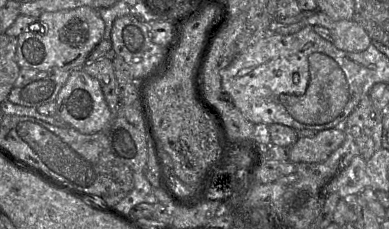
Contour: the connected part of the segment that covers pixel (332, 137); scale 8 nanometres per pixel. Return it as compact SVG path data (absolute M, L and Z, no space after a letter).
M341 127L325 129L312 137L298 138L288 148L288 161L319 163L336 150L345 140L345 132Z

